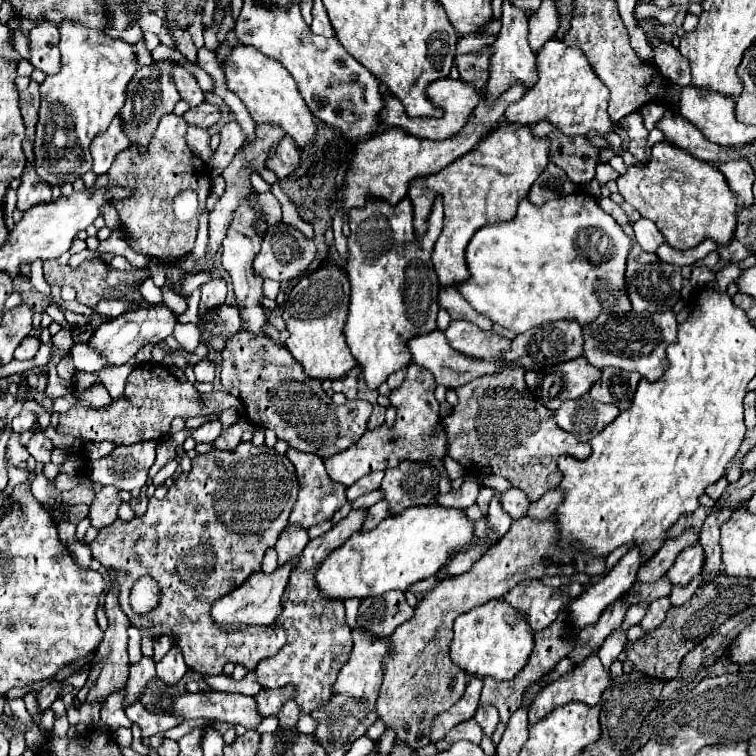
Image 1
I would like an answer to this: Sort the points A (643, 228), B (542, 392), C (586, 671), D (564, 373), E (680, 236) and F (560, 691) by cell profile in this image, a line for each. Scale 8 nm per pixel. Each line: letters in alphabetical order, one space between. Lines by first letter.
A
B D
C F
E

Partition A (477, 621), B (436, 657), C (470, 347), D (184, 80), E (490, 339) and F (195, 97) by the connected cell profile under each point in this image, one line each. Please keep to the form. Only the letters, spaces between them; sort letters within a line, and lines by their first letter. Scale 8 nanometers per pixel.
A
B
C E
D F

